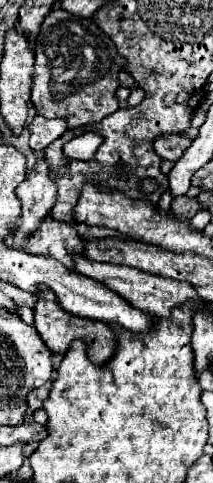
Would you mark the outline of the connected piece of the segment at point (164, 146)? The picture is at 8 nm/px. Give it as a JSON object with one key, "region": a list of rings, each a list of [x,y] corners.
{"region":[[[162,134],[158,136],[158,142],[152,144],[154,152],[162,158],[162,160],[178,160],[180,154],[186,150],[186,146],[190,146],[190,138],[184,138],[180,134]]]}

